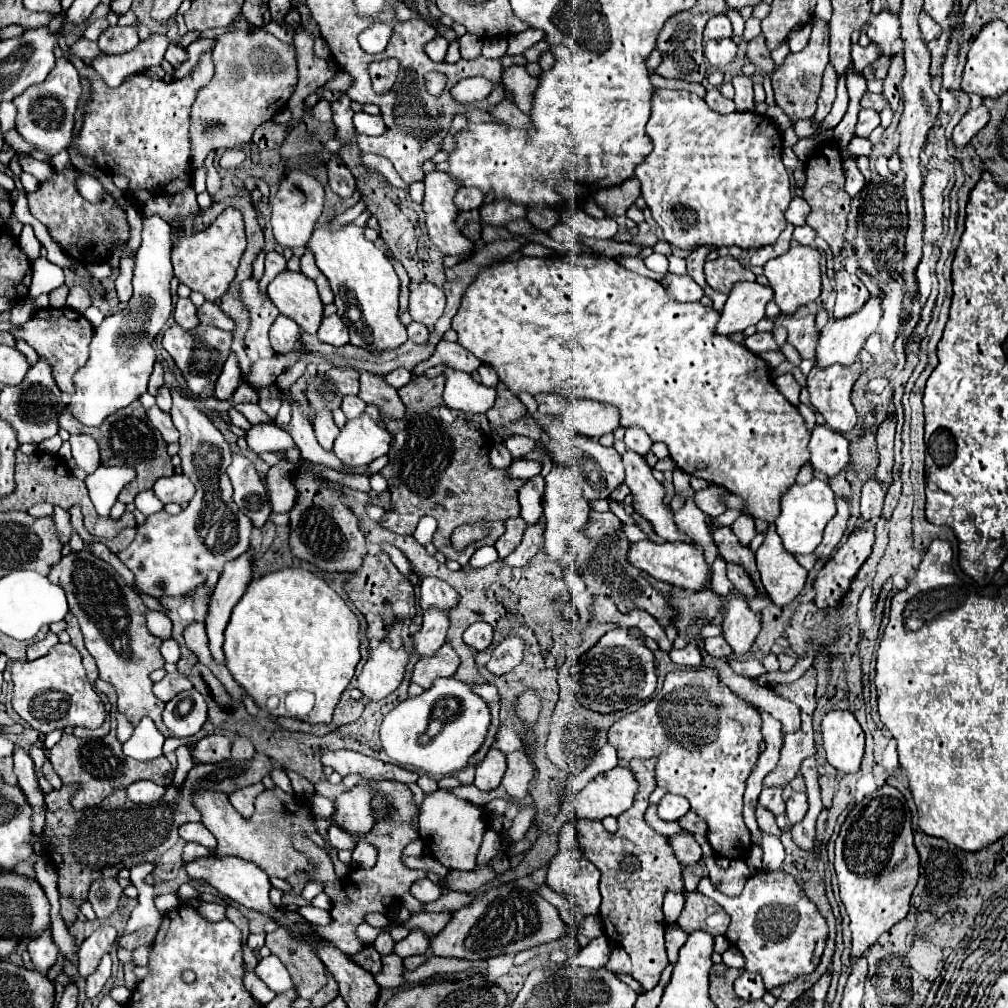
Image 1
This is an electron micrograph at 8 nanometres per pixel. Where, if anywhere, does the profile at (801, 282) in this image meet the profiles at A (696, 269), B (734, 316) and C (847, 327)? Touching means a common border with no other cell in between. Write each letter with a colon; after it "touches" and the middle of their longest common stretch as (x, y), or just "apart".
A: apart
B: touches (772, 291)
C: apart

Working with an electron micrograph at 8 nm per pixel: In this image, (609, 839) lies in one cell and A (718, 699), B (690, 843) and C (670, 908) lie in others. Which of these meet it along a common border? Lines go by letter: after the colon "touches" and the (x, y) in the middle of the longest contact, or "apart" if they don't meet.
A: touches (653, 762)
B: touches (673, 853)
C: touches (662, 902)

